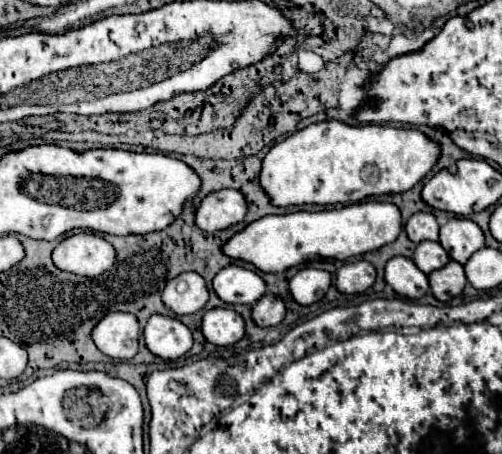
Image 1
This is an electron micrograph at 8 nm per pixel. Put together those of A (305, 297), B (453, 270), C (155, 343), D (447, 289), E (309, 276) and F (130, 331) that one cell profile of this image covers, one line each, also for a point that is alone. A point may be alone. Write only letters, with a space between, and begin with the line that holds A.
A E
B D
C
F

